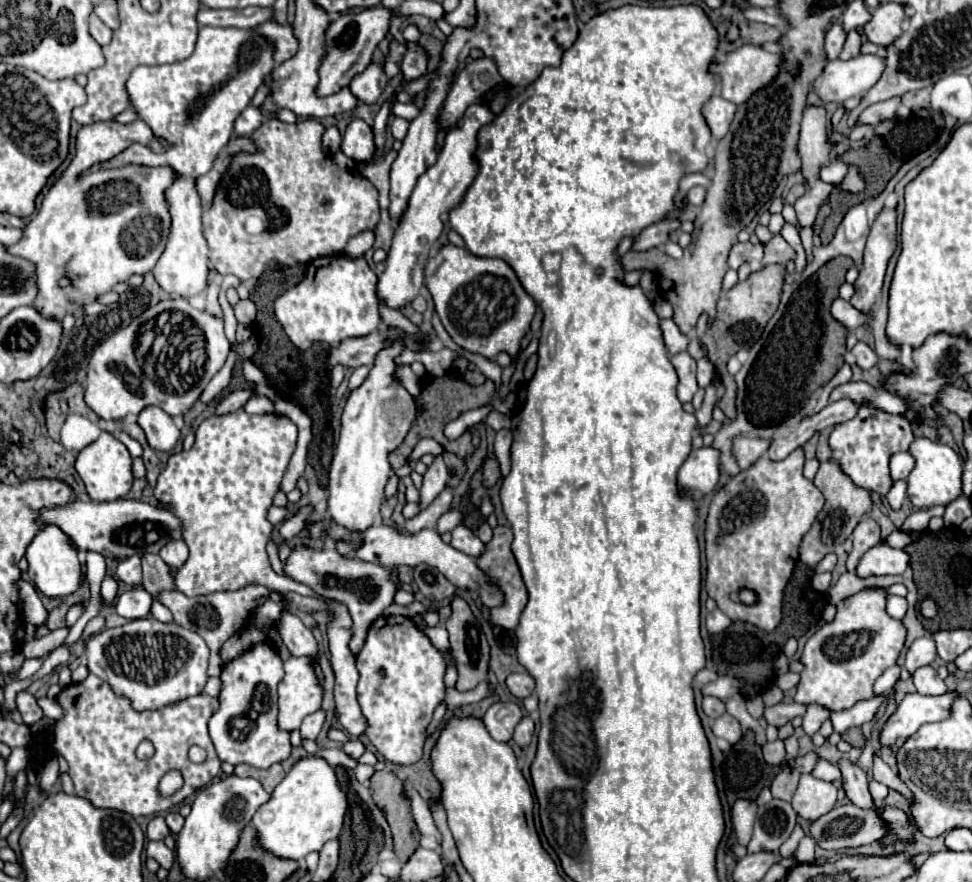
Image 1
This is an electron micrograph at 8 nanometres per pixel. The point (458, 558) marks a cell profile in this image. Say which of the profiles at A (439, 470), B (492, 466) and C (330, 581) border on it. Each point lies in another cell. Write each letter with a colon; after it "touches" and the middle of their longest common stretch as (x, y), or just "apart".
A: apart
B: apart
C: touches (372, 562)

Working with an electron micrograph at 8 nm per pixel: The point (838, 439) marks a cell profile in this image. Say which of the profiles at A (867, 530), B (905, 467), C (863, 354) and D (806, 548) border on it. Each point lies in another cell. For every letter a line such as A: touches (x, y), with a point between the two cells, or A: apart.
A: apart
B: touches (890, 461)
C: apart
D: touches (852, 479)

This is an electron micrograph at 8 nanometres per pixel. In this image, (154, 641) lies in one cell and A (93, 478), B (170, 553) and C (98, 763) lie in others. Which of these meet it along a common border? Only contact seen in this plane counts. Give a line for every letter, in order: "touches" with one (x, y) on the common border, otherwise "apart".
A: apart
B: apart
C: touches (131, 700)

